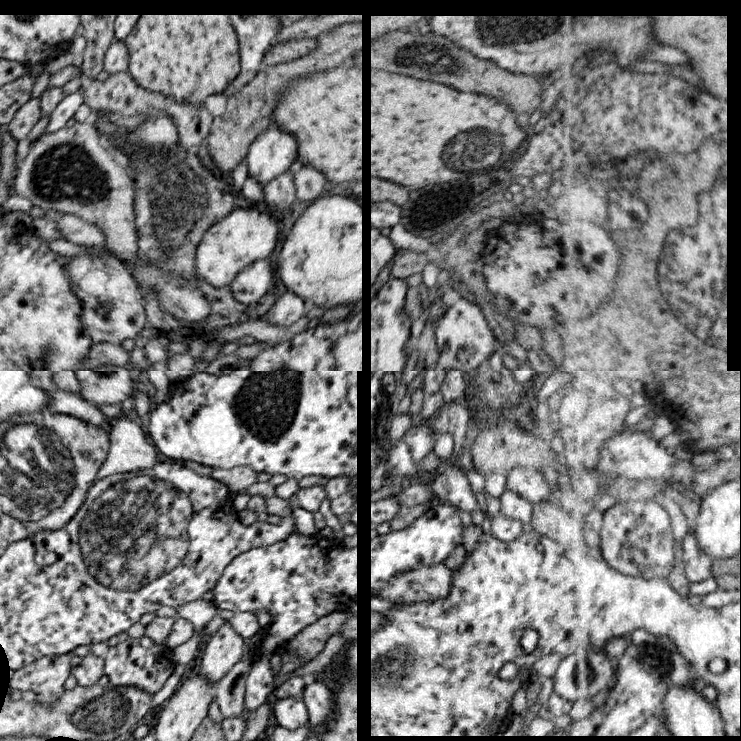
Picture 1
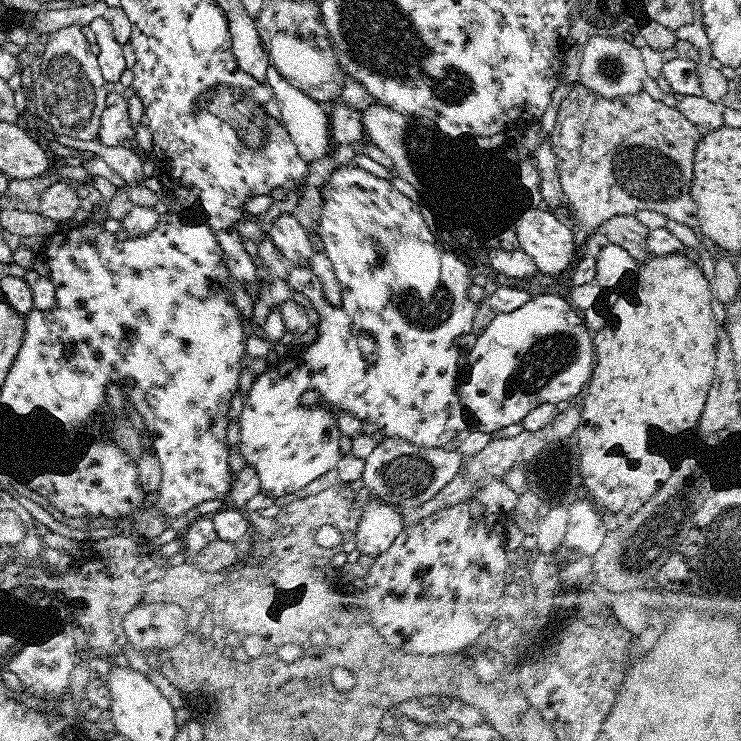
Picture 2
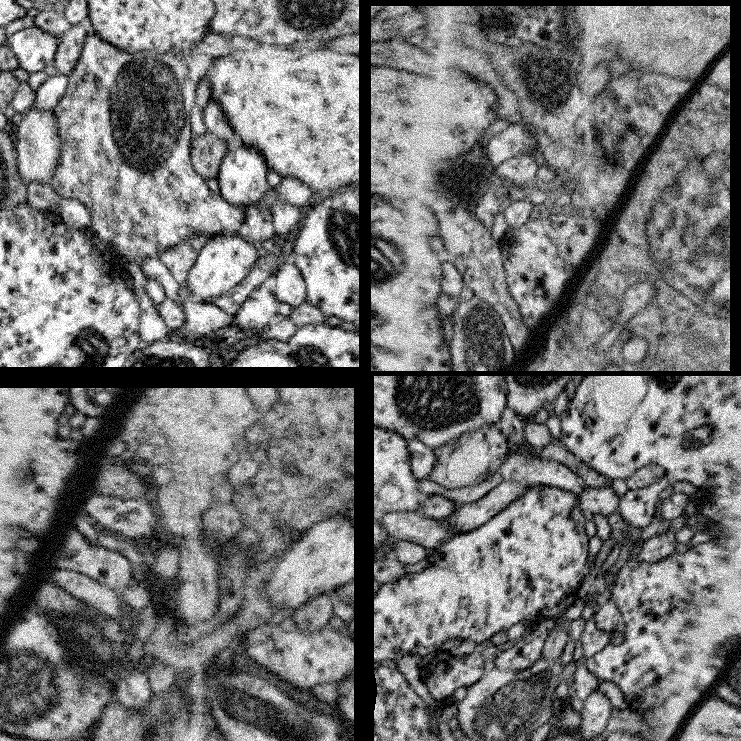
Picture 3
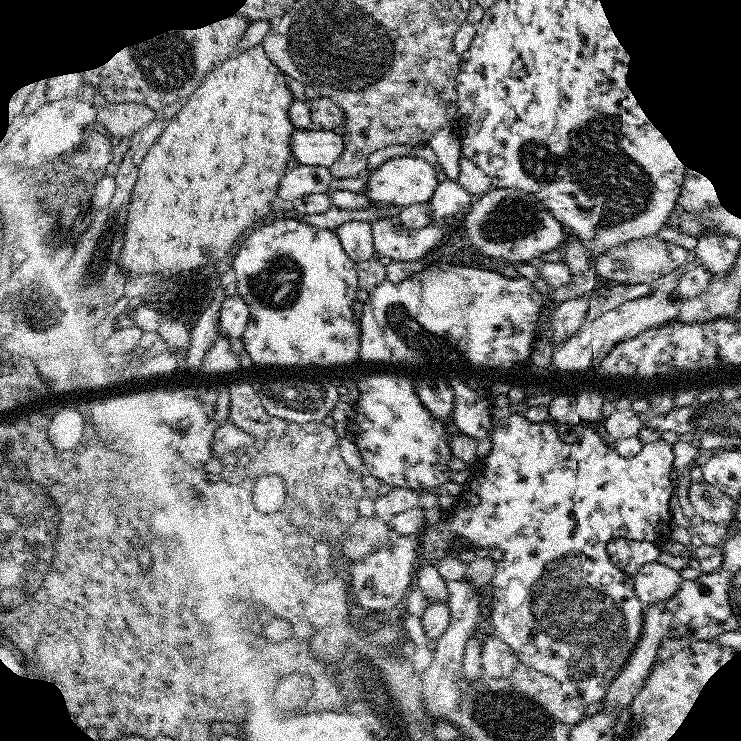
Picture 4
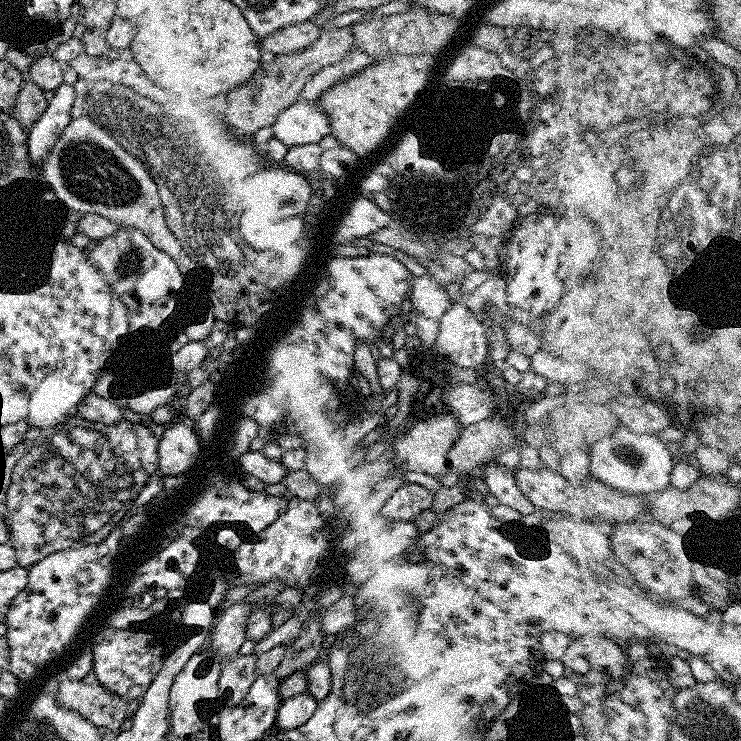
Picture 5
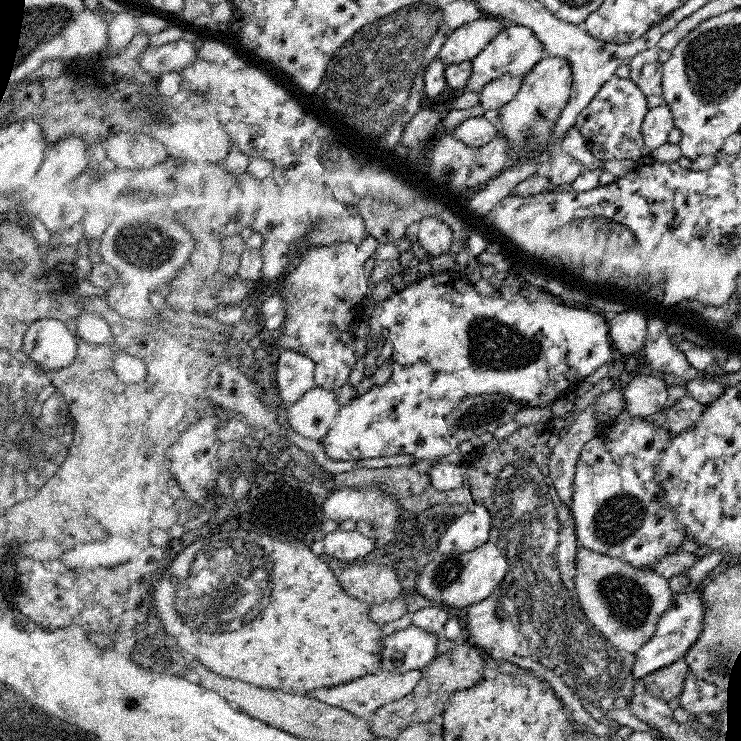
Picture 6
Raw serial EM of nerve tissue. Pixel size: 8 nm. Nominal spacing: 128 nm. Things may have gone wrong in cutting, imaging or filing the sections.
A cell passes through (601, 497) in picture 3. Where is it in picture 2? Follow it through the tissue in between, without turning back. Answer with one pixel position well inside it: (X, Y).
(292, 240)

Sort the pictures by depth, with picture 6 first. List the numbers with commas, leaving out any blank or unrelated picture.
6, 5, 1, 2, 3, 4

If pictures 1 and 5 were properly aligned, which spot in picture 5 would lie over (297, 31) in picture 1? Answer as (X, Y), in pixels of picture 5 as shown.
(314, 22)

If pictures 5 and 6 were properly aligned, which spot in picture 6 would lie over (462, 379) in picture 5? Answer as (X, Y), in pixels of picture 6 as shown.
(297, 326)

